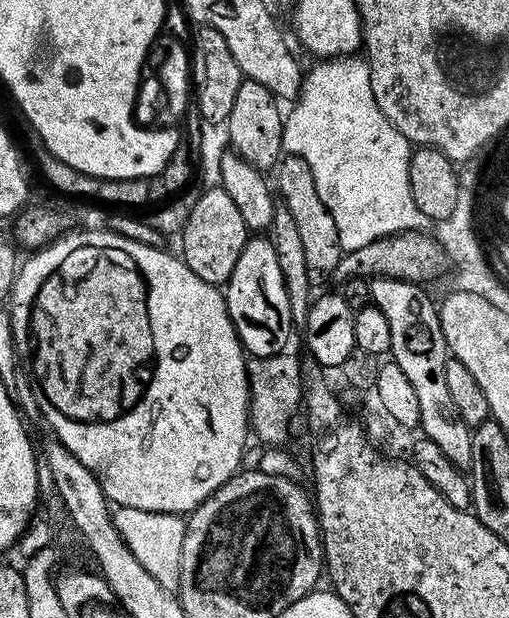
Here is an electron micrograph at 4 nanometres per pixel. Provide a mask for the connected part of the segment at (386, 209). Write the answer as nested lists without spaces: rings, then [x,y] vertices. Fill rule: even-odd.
[[[359,56],[328,57],[316,61],[316,66],[303,75],[299,96],[294,99],[291,111],[286,111],[283,121],[282,149],[296,154],[309,164],[317,196],[325,200],[325,208],[337,224],[340,251],[361,248],[371,241],[399,234],[403,230],[420,230],[428,225],[428,218],[417,208],[409,184],[409,164],[413,153],[412,143],[377,108],[371,87],[371,70]]]

